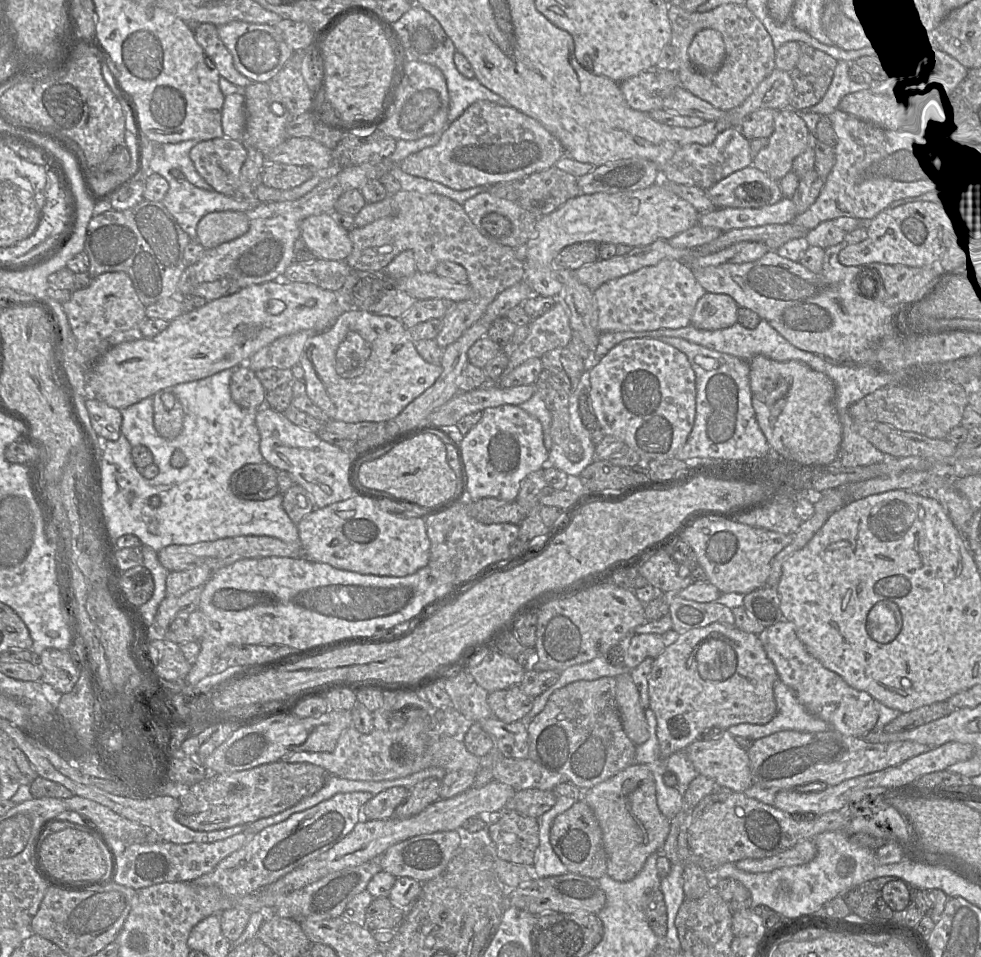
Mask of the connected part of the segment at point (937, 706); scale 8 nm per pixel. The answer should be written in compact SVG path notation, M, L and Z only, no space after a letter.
M947 701L935 702L910 712L901 713L898 717L888 723L883 731L892 733L913 730L923 724L947 716L952 712Z

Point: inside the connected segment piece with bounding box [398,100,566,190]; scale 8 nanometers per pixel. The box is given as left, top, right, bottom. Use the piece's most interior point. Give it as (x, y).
(488, 143)

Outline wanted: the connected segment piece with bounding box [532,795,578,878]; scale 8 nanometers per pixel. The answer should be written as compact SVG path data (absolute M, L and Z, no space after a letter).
M558 796L555 805L539 819L539 846L533 864L534 877L545 878L569 873L567 867L554 852L550 843L550 830L555 818L568 810L576 801L567 796Z

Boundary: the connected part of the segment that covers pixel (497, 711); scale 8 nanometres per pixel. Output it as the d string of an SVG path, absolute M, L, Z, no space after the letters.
M519 685L497 690L488 695L492 715L505 723L523 719L530 712L533 703L534 698L523 693Z

